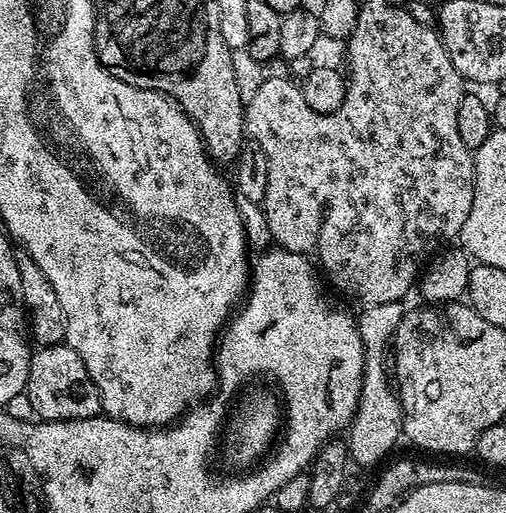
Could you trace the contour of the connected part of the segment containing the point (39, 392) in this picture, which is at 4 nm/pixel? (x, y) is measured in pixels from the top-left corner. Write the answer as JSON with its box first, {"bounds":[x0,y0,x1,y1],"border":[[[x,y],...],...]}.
{"bounds":[24,346,103,422],"border":[[[38,346],[31,353],[28,380],[24,398],[30,401],[37,417],[43,422],[67,422],[68,420],[88,420],[103,413],[102,397],[84,368],[84,360],[76,356],[71,346]]]}

